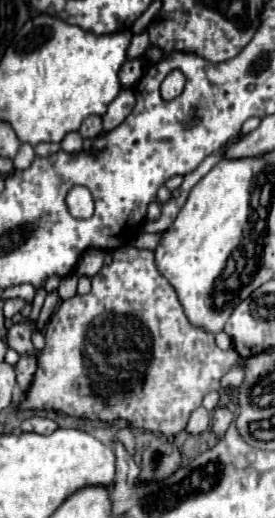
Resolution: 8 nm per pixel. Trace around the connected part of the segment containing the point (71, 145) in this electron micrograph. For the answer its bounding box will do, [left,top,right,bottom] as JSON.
[62,133,82,153]

